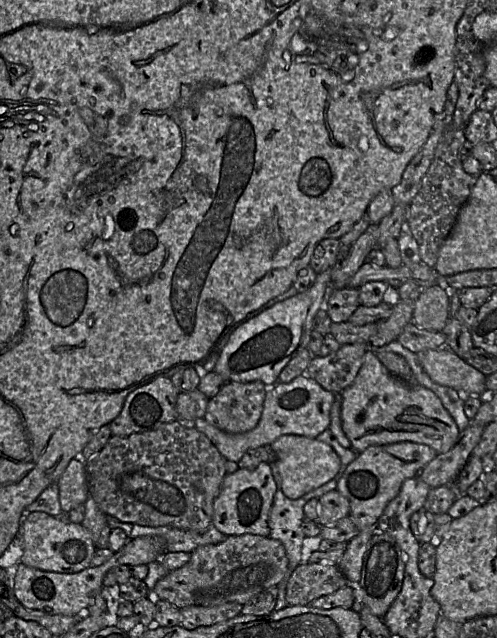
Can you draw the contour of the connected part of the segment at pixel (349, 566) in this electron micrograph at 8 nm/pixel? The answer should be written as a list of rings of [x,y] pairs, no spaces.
[[[402,441],[385,445],[373,445],[358,454],[346,468],[337,484],[337,490],[350,502],[350,515],[359,526],[359,533],[346,544],[346,550],[338,566],[348,584],[358,584],[362,576],[363,557],[373,532],[388,503],[395,498],[403,483],[418,476],[420,471],[438,453],[430,446]]]

